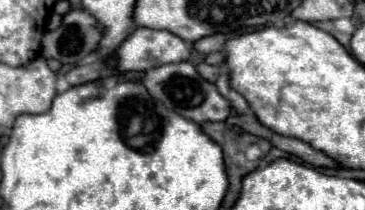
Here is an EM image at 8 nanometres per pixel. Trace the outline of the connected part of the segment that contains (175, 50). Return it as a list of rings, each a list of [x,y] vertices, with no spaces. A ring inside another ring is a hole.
[[[138,27],[120,49],[116,49],[116,55],[118,71],[144,73],[152,67],[186,61],[190,57],[190,47],[184,39],[166,29]]]

